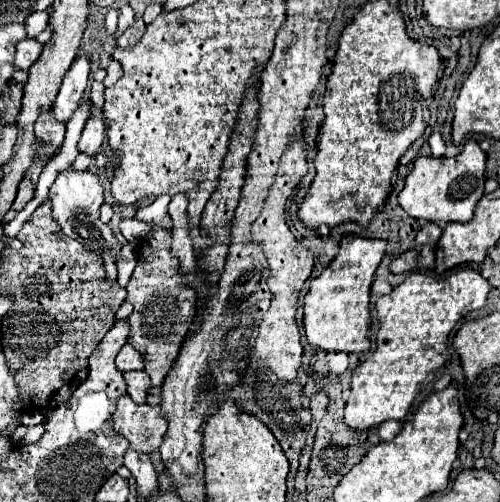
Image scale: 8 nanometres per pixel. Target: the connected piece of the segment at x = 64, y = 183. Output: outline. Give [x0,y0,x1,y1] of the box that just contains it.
[50,168,122,262]

